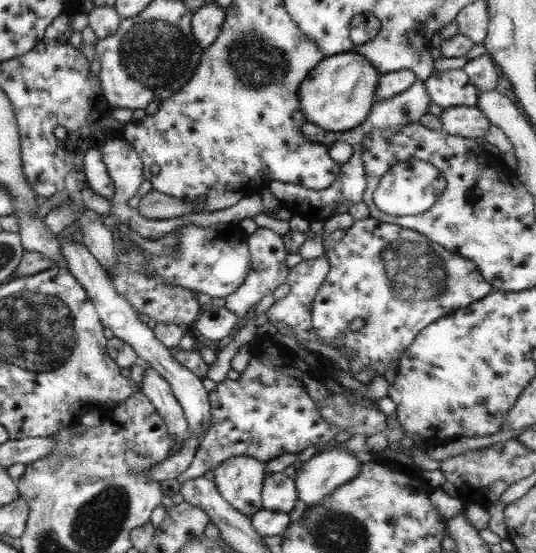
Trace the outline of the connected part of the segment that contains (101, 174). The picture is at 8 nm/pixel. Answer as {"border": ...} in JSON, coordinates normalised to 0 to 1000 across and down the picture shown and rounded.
{"border":[[[179,268],[162,271],[157,277],[153,297],[162,336],[170,340],[175,351],[205,362],[215,340],[190,293],[187,273]]]}

